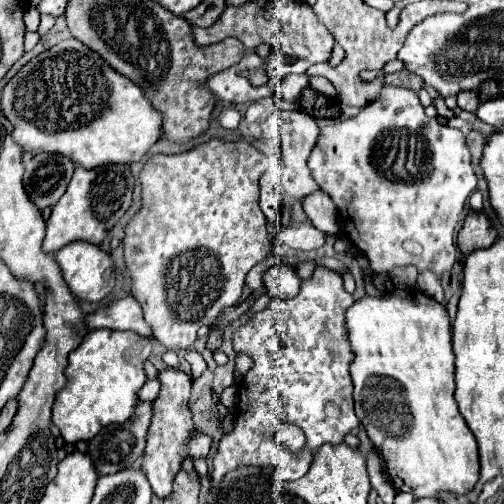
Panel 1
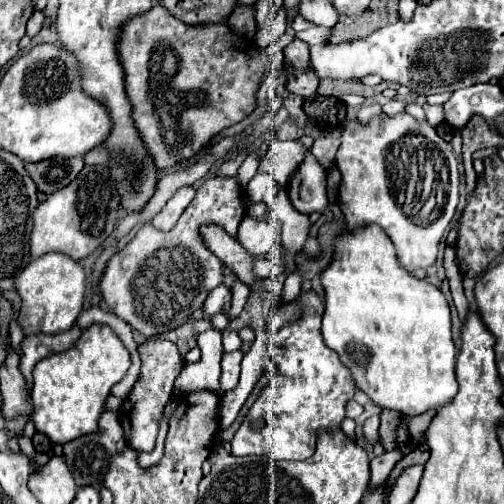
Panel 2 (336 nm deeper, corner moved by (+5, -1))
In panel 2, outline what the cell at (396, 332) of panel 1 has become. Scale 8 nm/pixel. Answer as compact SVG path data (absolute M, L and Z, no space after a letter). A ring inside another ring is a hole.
M365 223L357 231L345 229L337 235L331 263L321 273L325 289L323 337L325 343L349 367L355 383L371 401L383 409L397 409L405 417L415 417L427 409L447 405L457 393L455 381L455 343L451 339L451 317L445 295L425 279L417 279L395 257L389 235L379 225Z

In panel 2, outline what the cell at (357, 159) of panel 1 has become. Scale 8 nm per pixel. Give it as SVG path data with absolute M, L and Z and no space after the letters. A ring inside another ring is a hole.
M381 113L367 125L361 125L357 119L347 123L337 149L337 165L343 175L339 187L339 207L347 225L351 229L363 223L381 225L397 249L397 259L407 271L427 269L433 265L439 243L449 229L459 203L459 171L451 145L441 139L427 121L417 121L407 113L399 113L395 117Z

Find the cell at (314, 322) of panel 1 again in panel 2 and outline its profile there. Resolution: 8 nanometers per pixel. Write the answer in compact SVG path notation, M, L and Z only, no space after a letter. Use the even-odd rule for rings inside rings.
M315 291L301 293L299 301L303 303L303 317L269 334L267 350L275 359L277 373L259 393L231 441L231 453L237 457L267 455L271 459L307 459L315 453L317 429L339 425L345 417L345 403L353 399L355 381L349 369L321 337L321 315L315 311L323 311L323 303Z

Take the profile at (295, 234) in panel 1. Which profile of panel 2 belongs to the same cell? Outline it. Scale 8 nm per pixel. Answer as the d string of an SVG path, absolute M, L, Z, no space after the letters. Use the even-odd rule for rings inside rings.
M245 215L235 239L251 255L267 255L271 251L273 243L279 239L279 227L267 219L257 219L257 217Z

